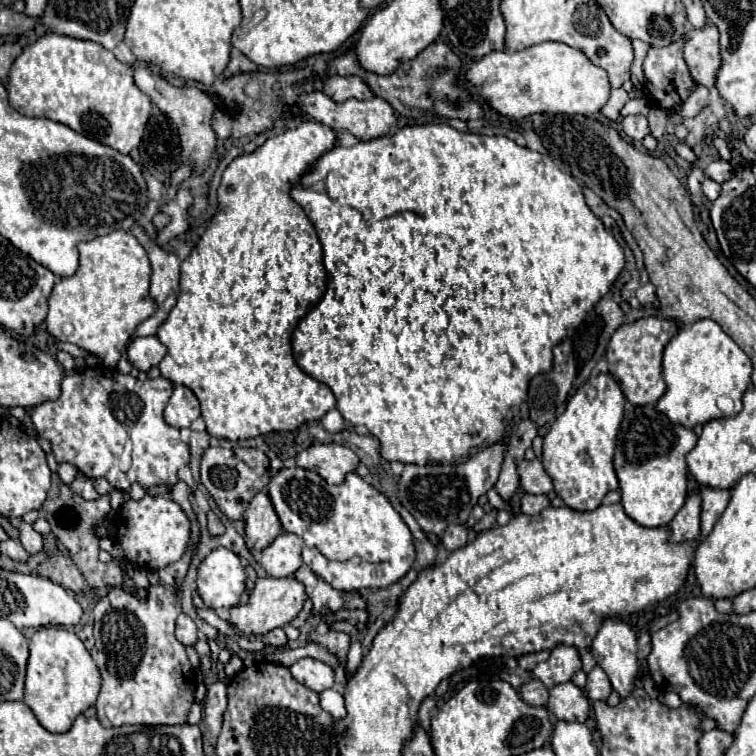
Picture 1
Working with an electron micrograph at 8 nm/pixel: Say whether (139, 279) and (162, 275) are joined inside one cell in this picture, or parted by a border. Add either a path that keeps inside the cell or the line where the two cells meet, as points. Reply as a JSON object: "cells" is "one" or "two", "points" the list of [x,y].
{"cells":"two","points":[[133,334],[135,329],[145,319],[148,319],[155,313],[156,305],[149,295],[152,267],[147,250],[139,243],[139,240],[131,231]]}

